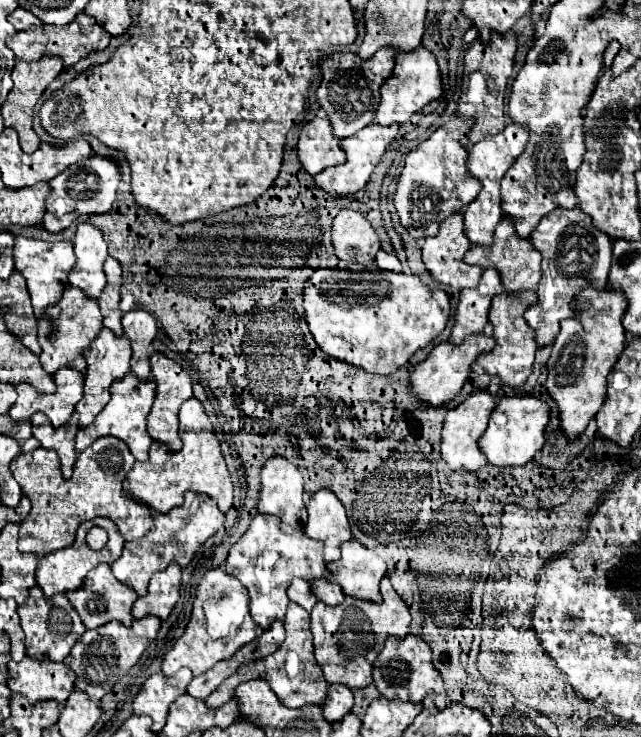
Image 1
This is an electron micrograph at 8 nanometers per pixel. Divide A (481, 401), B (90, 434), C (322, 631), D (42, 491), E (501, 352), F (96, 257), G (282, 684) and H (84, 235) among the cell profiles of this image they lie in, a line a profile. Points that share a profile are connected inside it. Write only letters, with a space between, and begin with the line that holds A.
A
B
C
D
E
F H
G

